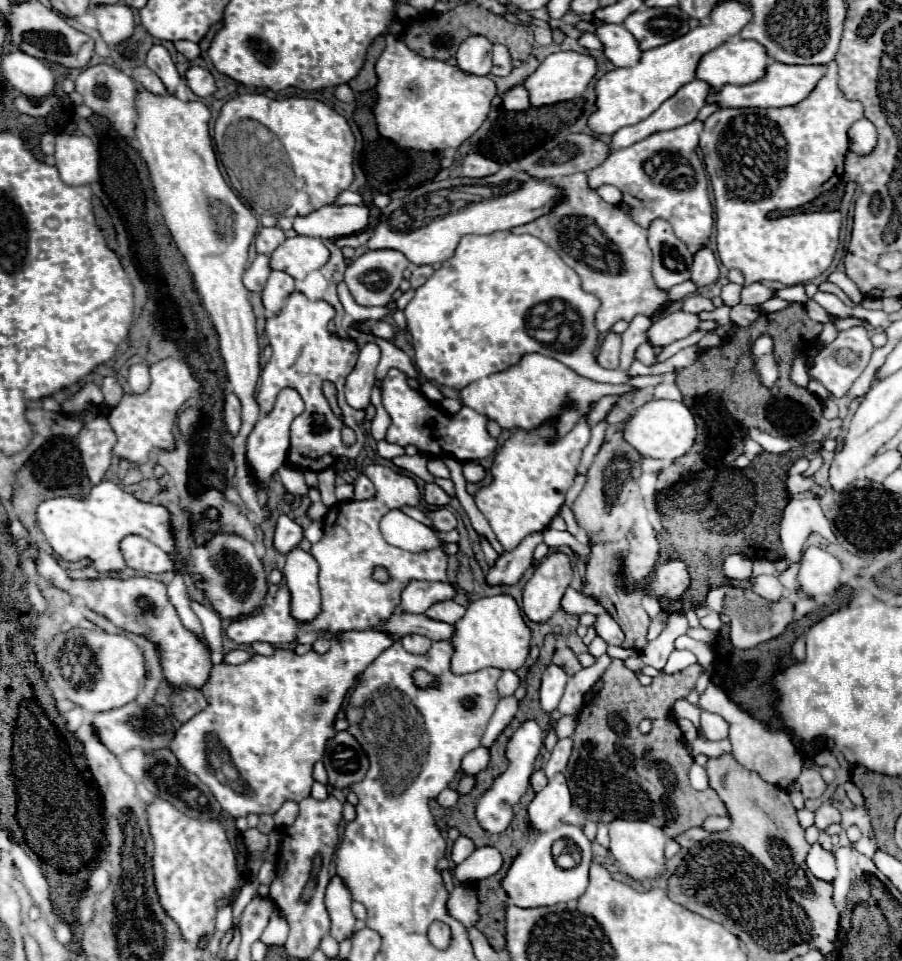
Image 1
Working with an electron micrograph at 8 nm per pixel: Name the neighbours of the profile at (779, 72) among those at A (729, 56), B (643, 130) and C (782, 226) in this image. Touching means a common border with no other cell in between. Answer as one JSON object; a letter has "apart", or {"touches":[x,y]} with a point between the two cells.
{"A":{"touches":[746,83]},"B":{"touches":[705,96]},"C":{"touches":[781,106]}}

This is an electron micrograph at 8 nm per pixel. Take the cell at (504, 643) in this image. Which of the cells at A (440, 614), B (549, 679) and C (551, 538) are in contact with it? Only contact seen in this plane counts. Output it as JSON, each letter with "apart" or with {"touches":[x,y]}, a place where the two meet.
{"A":{"touches":[461,618]},"B":"apart","C":"apart"}

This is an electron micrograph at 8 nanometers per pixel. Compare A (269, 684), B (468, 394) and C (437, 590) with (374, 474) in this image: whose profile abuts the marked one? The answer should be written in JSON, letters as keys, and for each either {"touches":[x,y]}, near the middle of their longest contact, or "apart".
{"A":{"touches":[353,630]},"B":"apart","C":{"touches":[416,580]}}

